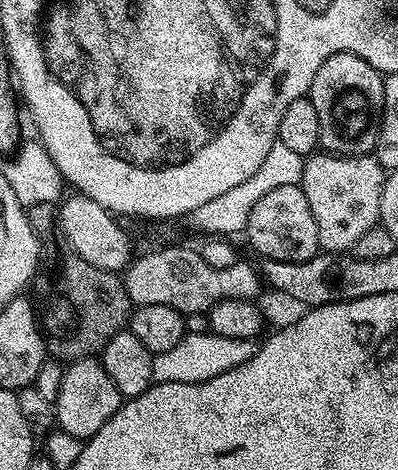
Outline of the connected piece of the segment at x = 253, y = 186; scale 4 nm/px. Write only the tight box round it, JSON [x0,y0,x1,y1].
[189,141,304,237]

